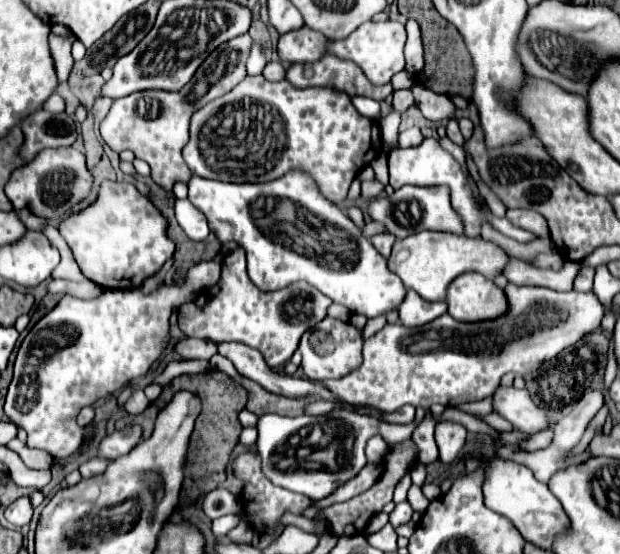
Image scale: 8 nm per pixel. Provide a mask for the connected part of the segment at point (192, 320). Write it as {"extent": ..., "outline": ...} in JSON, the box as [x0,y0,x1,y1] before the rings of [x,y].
{"extent":[178,248,332,368],"outline":[[[242,248],[230,252],[222,262],[222,276],[216,286],[202,290],[194,300],[178,308],[178,326],[184,336],[220,342],[242,342],[260,350],[270,368],[284,366],[298,348],[300,336],[314,328],[324,316],[332,300],[322,296],[308,284],[292,284],[276,292],[258,290],[246,272]]]}

